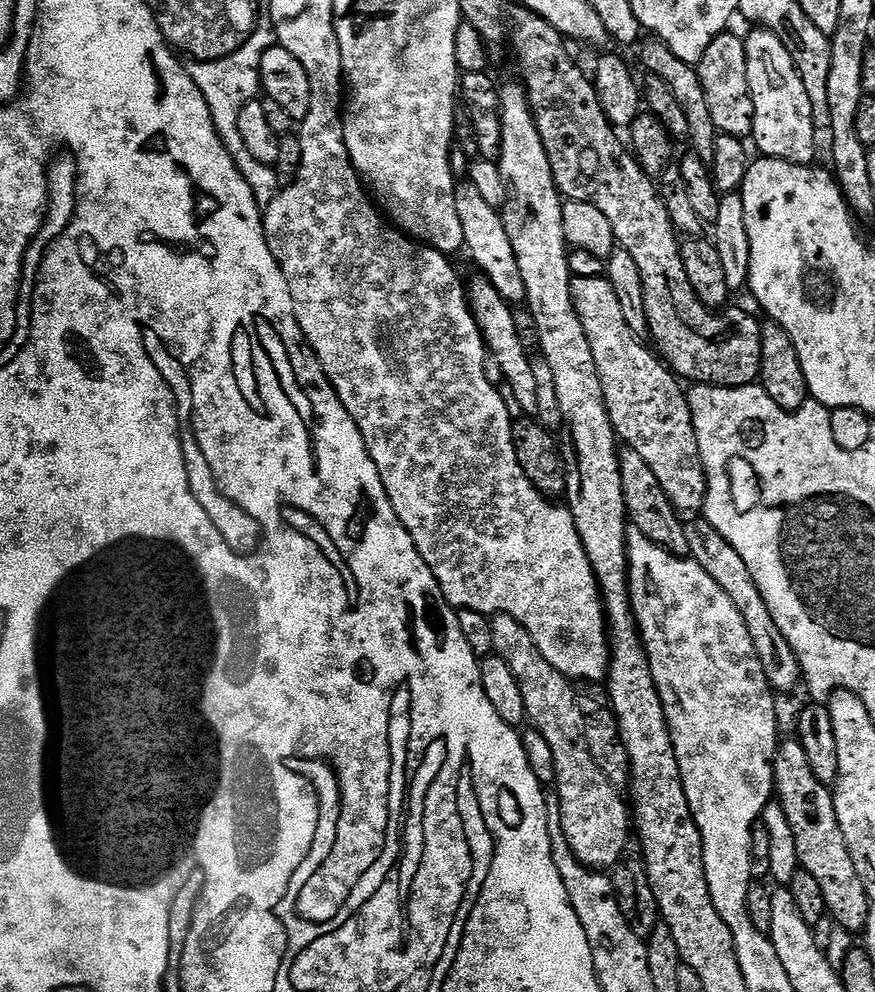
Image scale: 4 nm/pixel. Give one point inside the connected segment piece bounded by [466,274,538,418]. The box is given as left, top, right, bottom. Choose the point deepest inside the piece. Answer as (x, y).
(495, 316)

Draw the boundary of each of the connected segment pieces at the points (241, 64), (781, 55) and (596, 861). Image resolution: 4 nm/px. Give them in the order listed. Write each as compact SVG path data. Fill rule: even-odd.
M264 18L258 26L253 27L241 48L235 48L229 56L221 60L197 60L189 63L187 69L192 75L192 81L202 90L202 98L206 98L206 106L210 106L210 118L226 146L226 150L234 158L242 178L246 178L246 186L254 194L256 203L266 206L274 202L276 193L280 191L278 174L275 167L266 162L258 162L250 150L246 150L246 142L242 142L242 134L238 131L238 114L242 114L242 106L246 106L252 100L261 95L262 85L260 82L260 63L262 54L273 47L274 33L271 19ZM264 20L264 21L263 21Z
M753 27L749 36L743 37L744 54L746 56L746 78L748 93L752 95L754 114L752 115L751 139L756 140L756 148L761 157L773 160L785 160L791 164L812 164L816 156L816 135L818 129L812 120L812 103L806 94L806 86L796 69L790 50L768 28Z
M496 614L490 623L495 655L508 664L519 681L522 712L536 723L535 731L546 738L546 746L550 746L550 754L554 754L554 789L560 795L558 819L566 834L566 842L570 842L570 850L578 862L587 868L611 870L624 855L630 839L630 808L606 774L598 770L590 754L584 737L586 712L576 701L573 681L540 657L534 638L530 638L527 630L513 616Z

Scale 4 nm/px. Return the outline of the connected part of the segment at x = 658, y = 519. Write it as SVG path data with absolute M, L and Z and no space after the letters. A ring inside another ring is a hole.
M624 446L618 452L620 458L620 474L622 476L622 494L628 507L628 518L631 527L641 532L650 542L654 542L659 548L664 548L674 556L687 557L689 529L684 529L681 517L676 507L668 501L668 496L662 490L658 478L654 478L654 470L646 466L646 458L638 454L638 450Z

